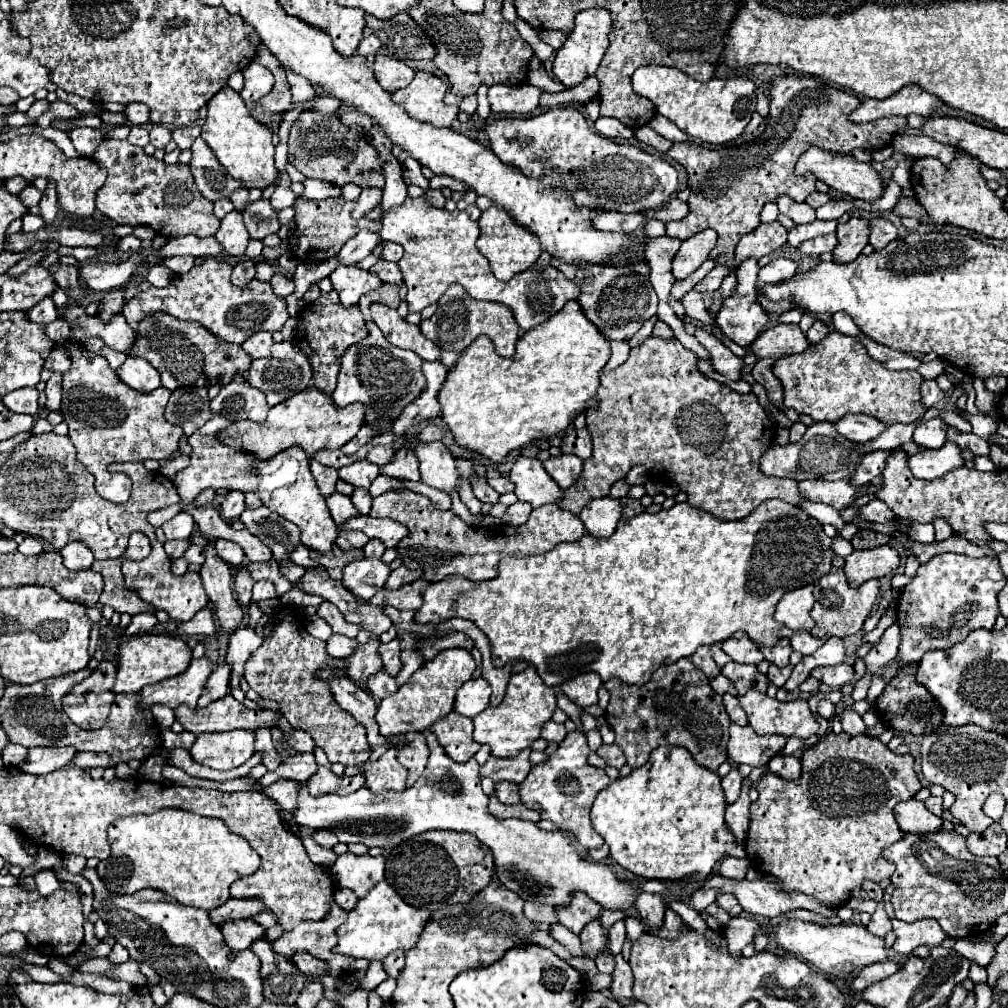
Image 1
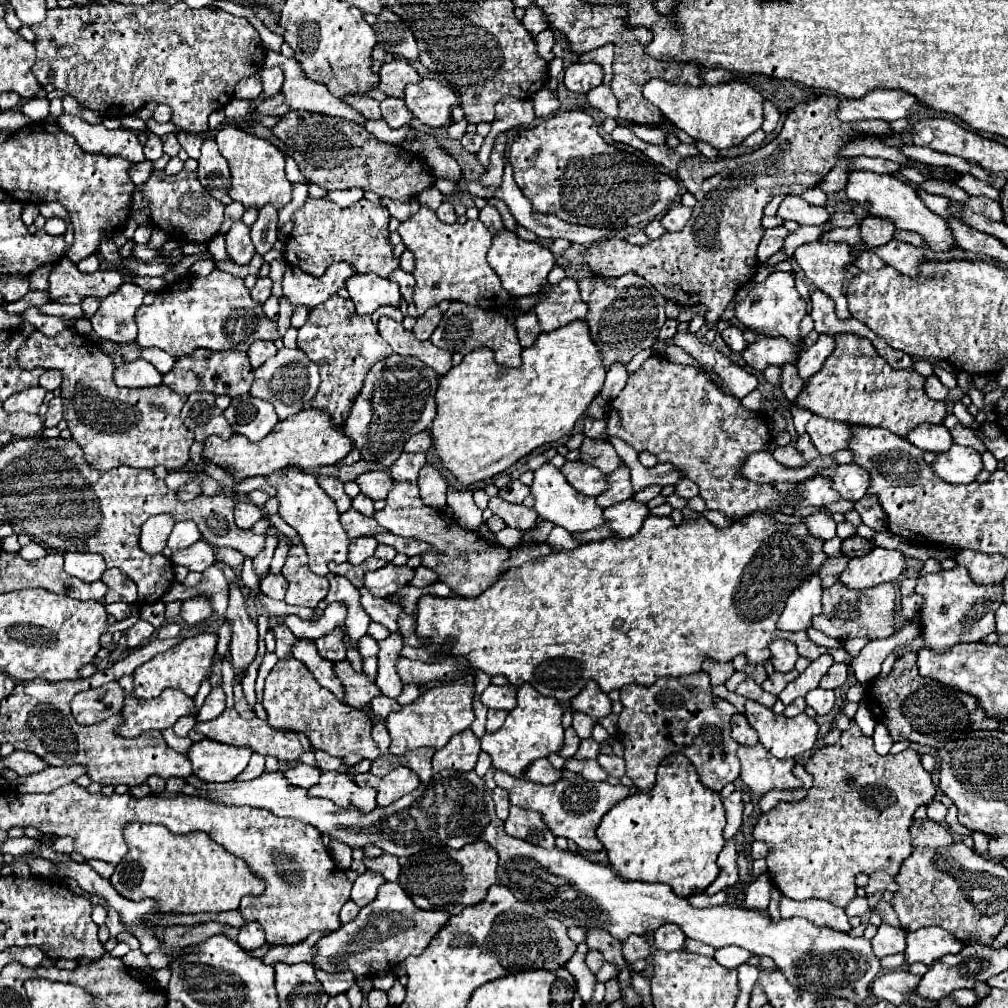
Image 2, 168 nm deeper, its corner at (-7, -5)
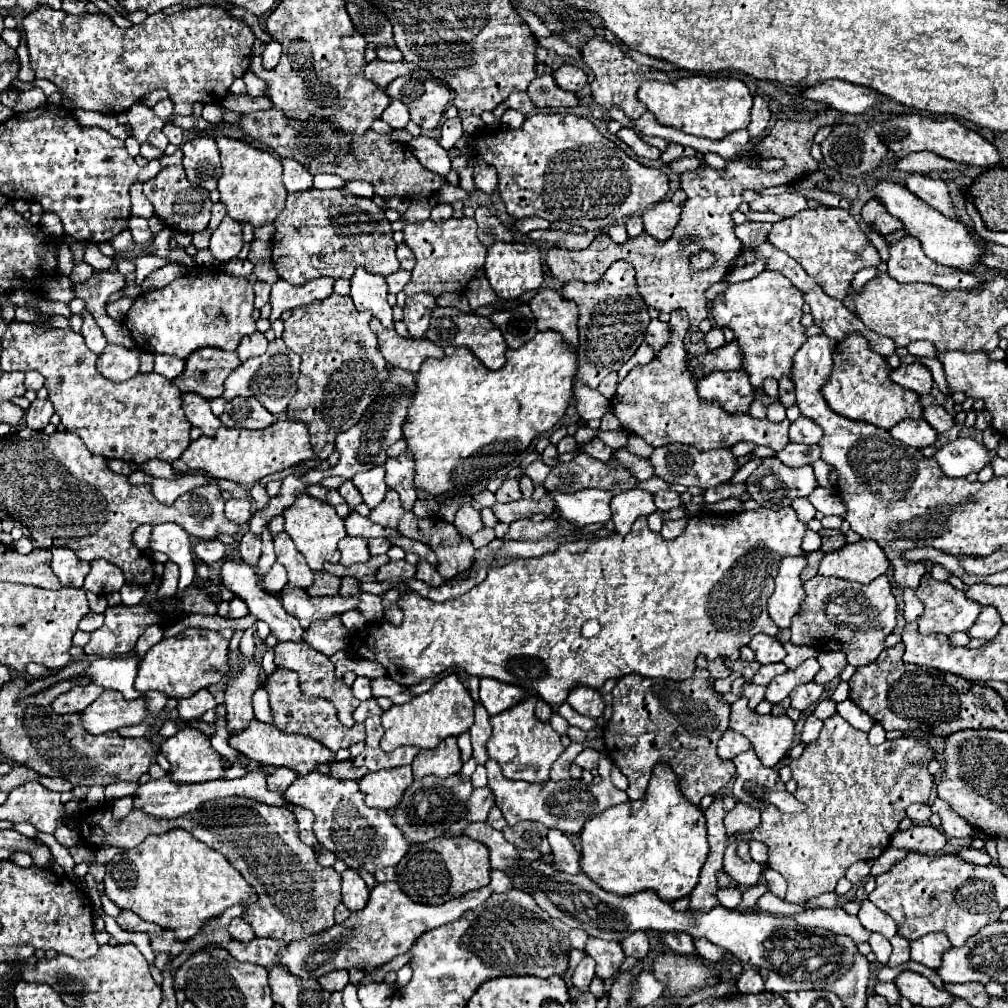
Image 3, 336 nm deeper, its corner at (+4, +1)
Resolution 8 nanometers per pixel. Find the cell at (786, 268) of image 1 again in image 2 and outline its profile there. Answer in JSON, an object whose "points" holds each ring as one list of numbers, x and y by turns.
{"points":[[789,272,769,274,761,284,755,284,753,290,747,294,747,298,737,302,733,310,735,310,735,318,745,328,749,328,757,334,763,334,763,336,773,336,773,338,783,336,793,346,797,346,797,350,803,348,803,338,799,334,799,324,801,324,803,316,807,314,807,302,797,292,793,274,789,274]]}

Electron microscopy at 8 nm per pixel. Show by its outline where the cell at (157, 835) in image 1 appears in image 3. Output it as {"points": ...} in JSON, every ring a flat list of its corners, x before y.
{"points":[[168,830,160,836,148,836,134,850,124,852,124,860,108,862,104,886,106,896,122,910,132,910,140,918,154,922,186,942,198,934,200,926,222,914,232,904,256,902,254,888,232,868,232,864,216,850,192,838,188,830]]}

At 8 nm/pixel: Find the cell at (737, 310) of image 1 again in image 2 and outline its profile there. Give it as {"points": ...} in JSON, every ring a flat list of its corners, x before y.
{"points":[[729,326,727,330,723,330,721,338,727,342,727,346,733,352,743,352,743,348,747,348,747,342,743,340,743,332,737,326]]}

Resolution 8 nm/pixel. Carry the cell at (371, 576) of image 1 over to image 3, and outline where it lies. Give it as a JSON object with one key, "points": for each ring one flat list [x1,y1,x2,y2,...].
{"points":[[398,560,398,562,388,562,386,566,380,566,378,572,376,572,376,582,384,582,384,580,390,580,390,582,396,582,396,580,408,580,412,578,416,572,416,566,408,564,406,560]]}

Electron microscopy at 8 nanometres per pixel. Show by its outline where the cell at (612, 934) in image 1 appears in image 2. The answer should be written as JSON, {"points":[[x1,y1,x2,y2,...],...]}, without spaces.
{"points":[[629,936,629,940,623,942,623,956,627,962,645,960,651,956,651,944,643,936]]}

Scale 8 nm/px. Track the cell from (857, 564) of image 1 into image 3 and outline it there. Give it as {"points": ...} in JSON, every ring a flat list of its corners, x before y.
{"points":[[860,540,846,544,838,552,826,554,820,562,818,574,868,584,876,576,886,574,888,568,890,560,886,558,880,544,874,540]]}

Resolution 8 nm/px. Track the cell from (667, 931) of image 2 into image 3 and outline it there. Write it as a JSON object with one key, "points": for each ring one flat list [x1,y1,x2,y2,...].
{"points":[[662,932,660,938,662,938,664,946,668,946,670,950,674,950,678,954,690,954,690,952,694,952,694,946,692,946,694,940,688,934,668,934,668,932]]}

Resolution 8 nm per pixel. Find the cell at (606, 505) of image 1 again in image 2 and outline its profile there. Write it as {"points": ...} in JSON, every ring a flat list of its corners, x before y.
{"points":[[625,500,605,510,607,526,615,532,615,536,623,536,623,538,635,536,647,516,649,516,647,504,637,500]]}

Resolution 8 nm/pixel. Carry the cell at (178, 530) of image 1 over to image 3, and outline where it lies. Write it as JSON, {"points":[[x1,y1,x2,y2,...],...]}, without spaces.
{"points":[[164,522,154,526,152,538,150,538,152,550,164,552,172,562,180,566,180,582,177,593,182,594,194,580,194,556,190,546,190,536,180,524]]}

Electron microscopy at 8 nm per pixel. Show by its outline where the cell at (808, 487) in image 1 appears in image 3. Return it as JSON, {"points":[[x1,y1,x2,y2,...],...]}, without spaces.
{"points":[[764,458,764,464,758,466,746,480,746,488,752,498,772,510,792,504,794,498,810,496,816,486,812,466,792,470,780,464,778,458]]}

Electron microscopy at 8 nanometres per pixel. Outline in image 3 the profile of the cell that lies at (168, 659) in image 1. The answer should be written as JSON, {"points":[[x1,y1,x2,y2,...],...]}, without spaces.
{"points":[[186,628,178,636,170,636,154,644,138,664,136,690,150,692,158,690,172,698,190,698,196,690,208,688,228,676,228,640,224,640,218,632]]}

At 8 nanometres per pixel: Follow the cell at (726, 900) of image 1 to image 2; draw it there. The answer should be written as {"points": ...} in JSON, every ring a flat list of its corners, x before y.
{"points":[[767,874,757,876,757,880,745,888,745,908,767,910,770,899,771,880]]}

